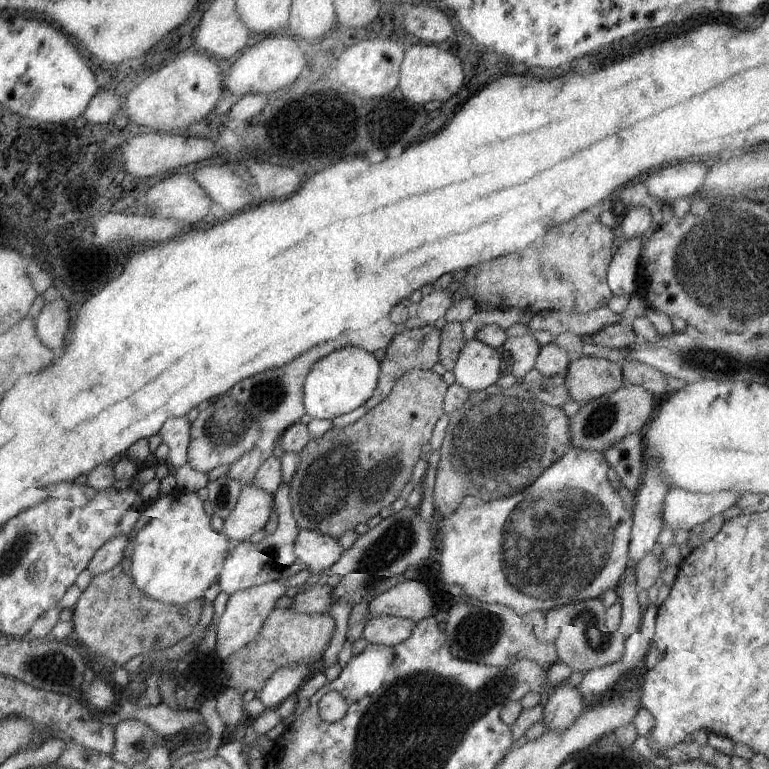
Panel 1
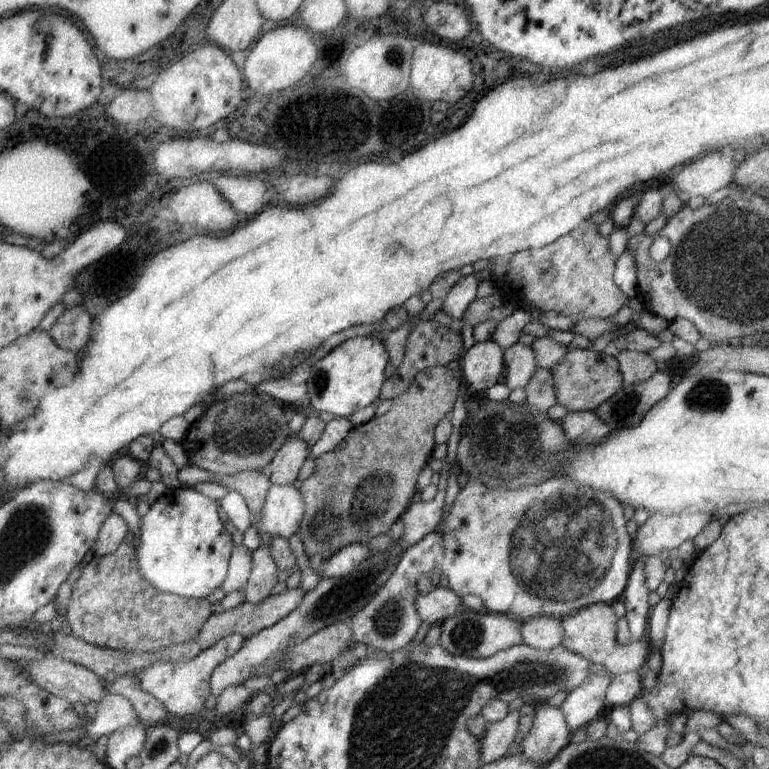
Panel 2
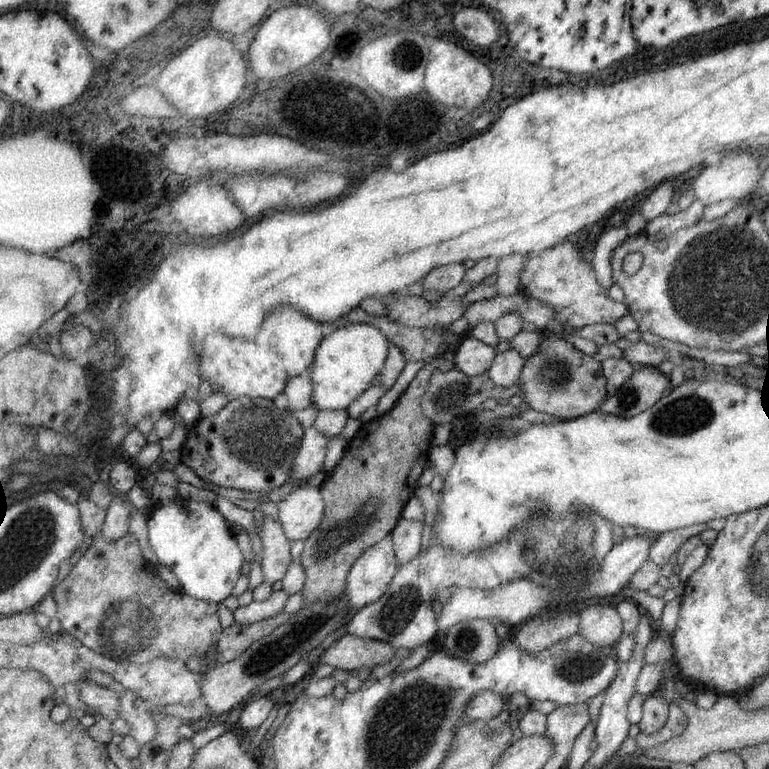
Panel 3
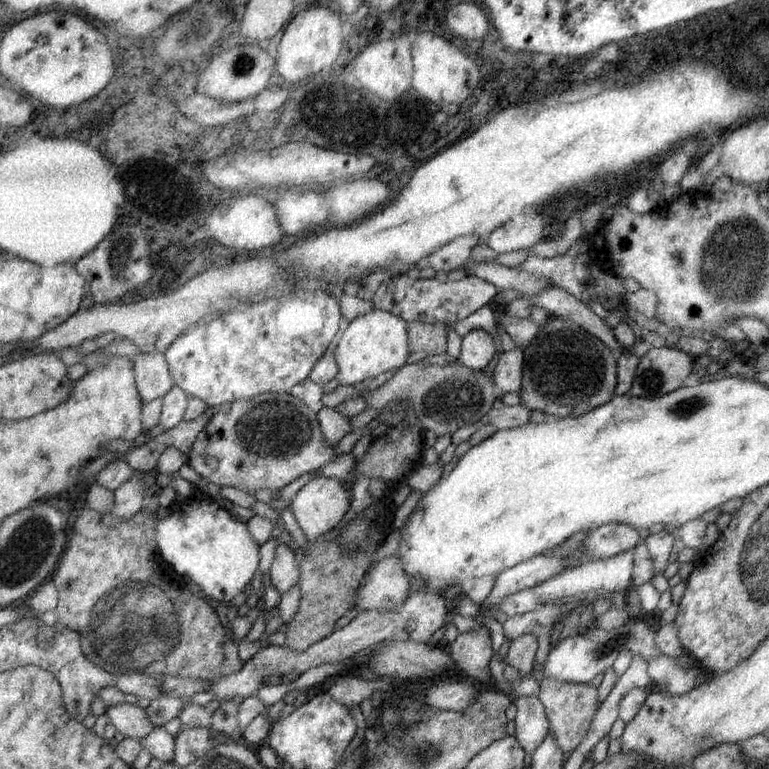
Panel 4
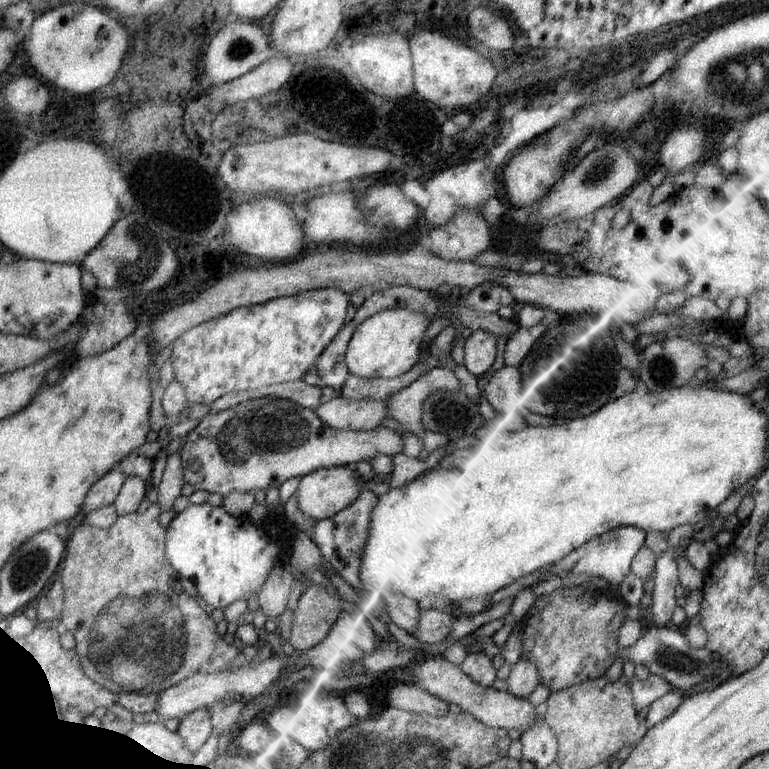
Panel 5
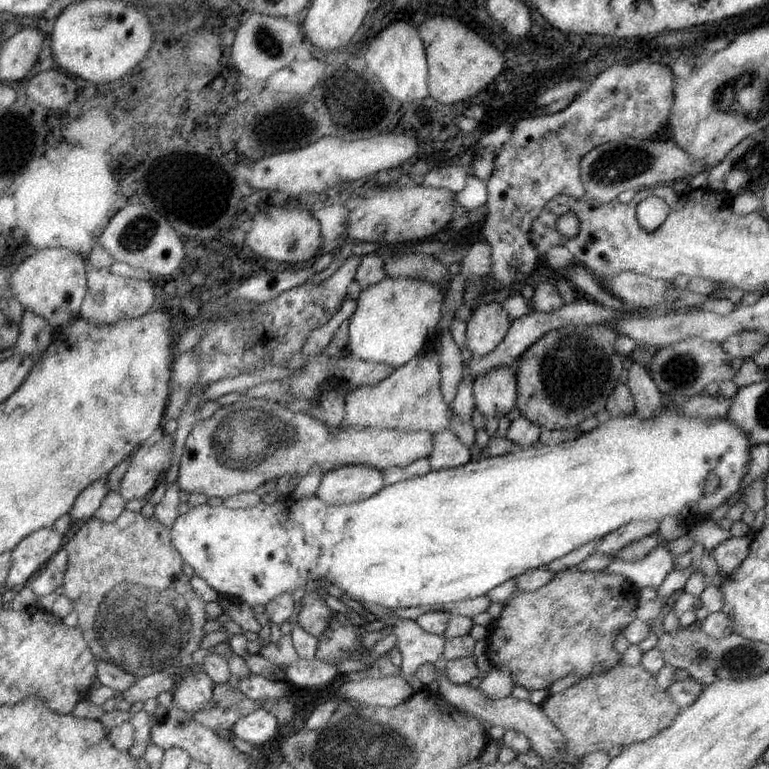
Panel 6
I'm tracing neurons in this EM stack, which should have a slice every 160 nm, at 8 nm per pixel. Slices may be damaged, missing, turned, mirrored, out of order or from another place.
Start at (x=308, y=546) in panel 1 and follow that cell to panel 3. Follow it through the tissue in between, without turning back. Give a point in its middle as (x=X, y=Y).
(x=374, y=570)

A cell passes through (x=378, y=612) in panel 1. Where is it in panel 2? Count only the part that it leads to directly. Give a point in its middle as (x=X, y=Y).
(x=433, y=609)

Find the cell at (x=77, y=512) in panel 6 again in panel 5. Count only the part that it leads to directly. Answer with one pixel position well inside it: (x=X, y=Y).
(x=104, y=492)

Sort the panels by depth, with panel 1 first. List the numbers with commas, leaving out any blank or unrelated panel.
1, 2, 3, 4, 5, 6

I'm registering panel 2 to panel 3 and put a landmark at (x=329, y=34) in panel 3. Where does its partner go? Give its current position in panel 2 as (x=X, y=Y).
(x=322, y=40)

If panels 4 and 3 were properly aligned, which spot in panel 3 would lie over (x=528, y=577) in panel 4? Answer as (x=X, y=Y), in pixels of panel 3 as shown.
(x=525, y=577)

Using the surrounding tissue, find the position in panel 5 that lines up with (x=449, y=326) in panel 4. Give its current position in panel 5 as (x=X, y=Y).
(x=451, y=338)

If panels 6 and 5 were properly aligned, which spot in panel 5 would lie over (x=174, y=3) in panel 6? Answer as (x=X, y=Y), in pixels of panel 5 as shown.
(x=162, y=0)

